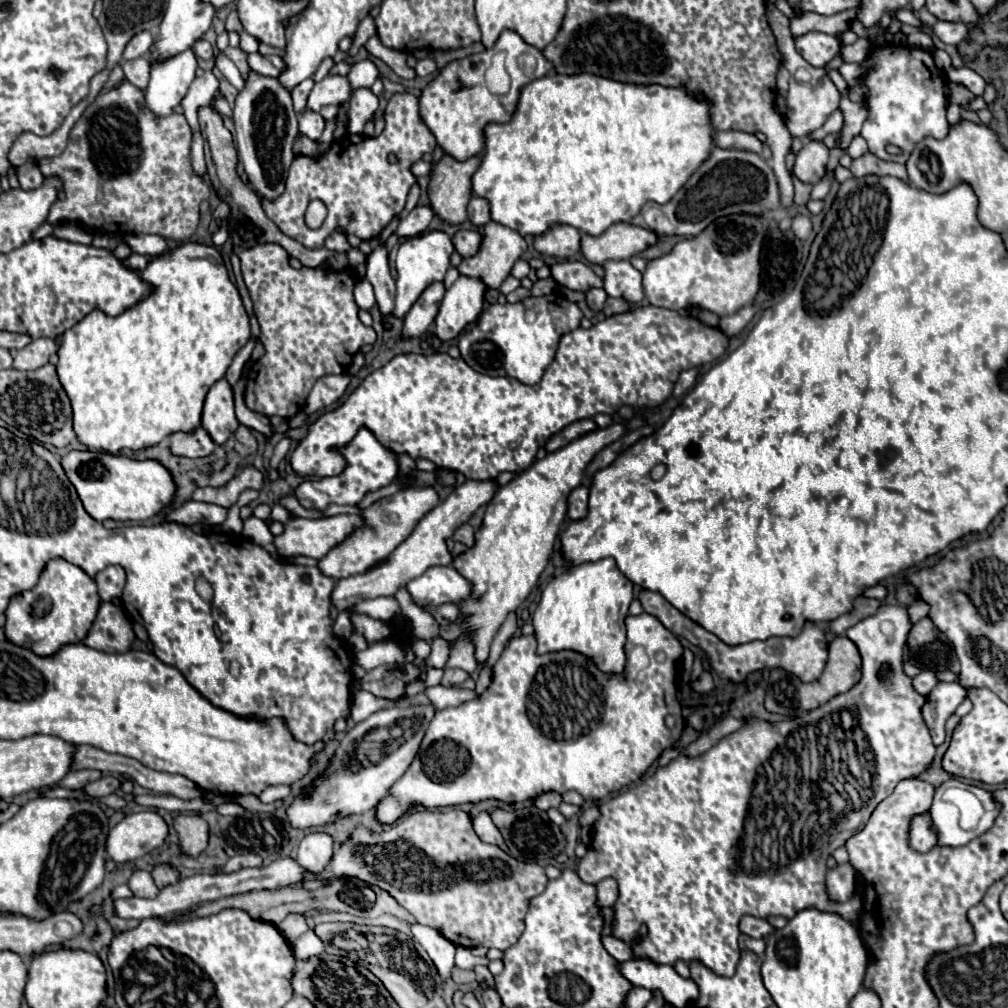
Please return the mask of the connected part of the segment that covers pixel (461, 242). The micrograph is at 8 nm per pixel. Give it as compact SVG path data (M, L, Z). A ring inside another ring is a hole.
M458 230L454 234L454 248L460 256L468 258L468 256L474 256L478 252L478 246L480 246L480 232L478 230Z

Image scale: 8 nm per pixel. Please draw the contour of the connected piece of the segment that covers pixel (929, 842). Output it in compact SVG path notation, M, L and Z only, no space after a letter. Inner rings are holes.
M928 814L916 816L910 824L910 844L918 852L928 852L936 844L936 832Z

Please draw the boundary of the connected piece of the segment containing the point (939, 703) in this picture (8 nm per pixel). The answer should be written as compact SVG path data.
M940 682L926 696L922 716L924 716L924 722L928 724L930 736L936 746L944 742L944 736L946 736L944 724L948 716L954 714L954 710L964 700L964 696L966 696L966 690L958 682Z

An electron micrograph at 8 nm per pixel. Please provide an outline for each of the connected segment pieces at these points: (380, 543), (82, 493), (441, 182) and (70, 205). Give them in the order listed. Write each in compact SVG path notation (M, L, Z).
M414 486L406 488L390 498L382 498L374 502L364 510L360 510L357 506L337 504L331 504L324 510L307 510L300 505L294 496L284 495L280 500L280 504L292 515L302 518L318 519L338 514L364 516L364 528L356 528L356 532L352 532L352 536L348 536L348 540L344 540L344 544L336 544L336 548L332 548L332 552L328 552L328 556L318 560L320 572L328 578L334 578L334 580L364 574L370 568L374 568L376 564L384 562L412 534L412 528L416 528L416 524L422 520L422 516L428 514L439 503L438 492L430 486L428 488L414 488Z
M84 450L66 454L62 458L62 468L74 484L86 512L98 522L106 518L114 518L120 522L148 520L156 516L162 508L166 508L176 494L172 474L158 460L132 460L120 454Z
M448 154L440 158L430 176L430 206L448 224L462 224L466 220L466 206L472 196L472 174L480 166L482 156L456 160Z
M126 78L112 90L98 94L94 102L82 112L74 128L70 130L66 150L52 160L52 164L40 164L44 176L56 174L64 180L66 198L52 204L48 222L82 222L94 232L124 234L158 234L166 240L188 242L200 220L200 202L210 196L210 186L204 178L196 176L190 166L190 142L192 130L182 114L166 118L152 116L144 104L144 90L128 82Z

